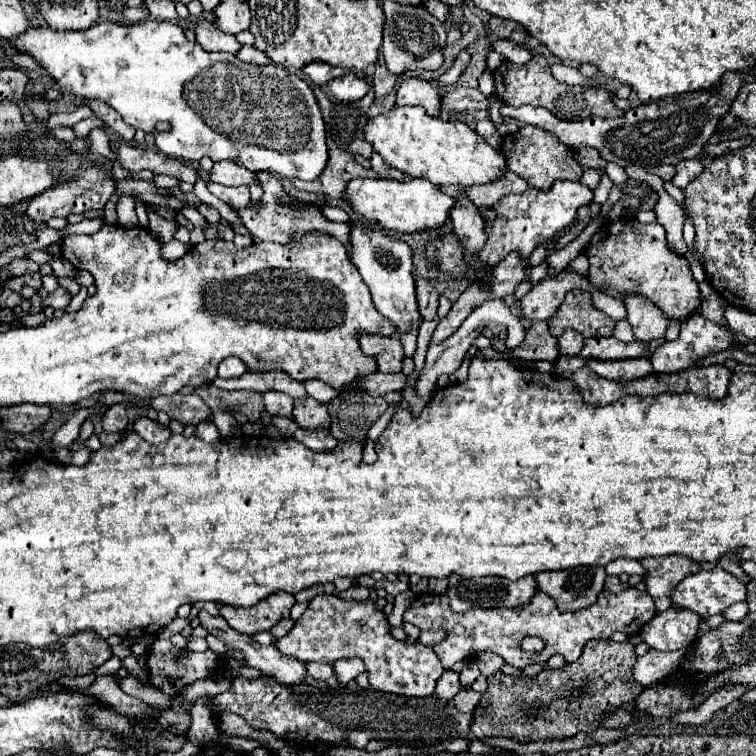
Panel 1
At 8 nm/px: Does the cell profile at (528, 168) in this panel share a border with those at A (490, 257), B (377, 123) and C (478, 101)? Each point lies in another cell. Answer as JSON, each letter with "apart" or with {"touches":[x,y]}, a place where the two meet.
{"A":{"touches":[553,184]},"B":{"touches":[504,158]},"C":"apart"}

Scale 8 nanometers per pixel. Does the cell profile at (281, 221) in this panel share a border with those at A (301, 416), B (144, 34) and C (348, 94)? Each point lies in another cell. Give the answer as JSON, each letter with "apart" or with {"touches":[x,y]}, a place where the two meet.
{"A":"apart","B":{"touches":[271,173]},"C":"apart"}

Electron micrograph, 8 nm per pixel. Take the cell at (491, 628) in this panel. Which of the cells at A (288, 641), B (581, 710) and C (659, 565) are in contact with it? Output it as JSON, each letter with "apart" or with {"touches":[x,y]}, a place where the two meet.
{"A":{"touches":[438,658]},"B":{"touches":[599,638]},"C":{"touches":[652,598]}}

